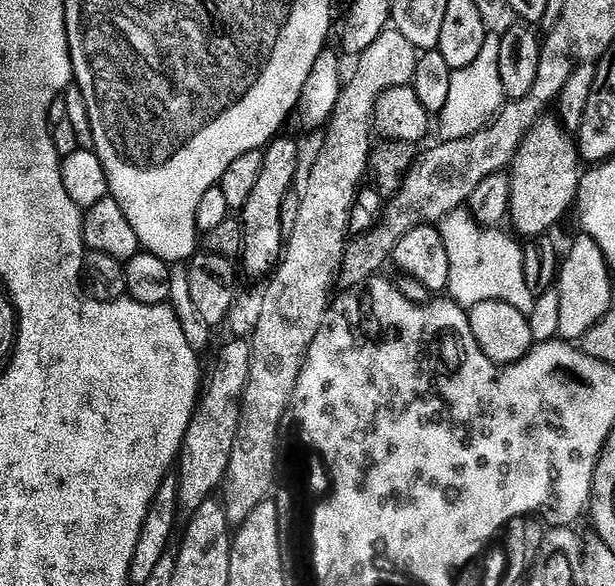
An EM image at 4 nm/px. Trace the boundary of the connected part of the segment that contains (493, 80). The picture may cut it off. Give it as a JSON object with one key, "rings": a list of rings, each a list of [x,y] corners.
{"rings":[[[486,37],[476,61],[466,68],[452,71],[448,98],[445,100],[445,108],[439,116],[445,140],[474,136],[479,130],[488,127],[504,107],[507,97],[502,74],[499,72],[499,54],[501,53],[500,37]]]}

